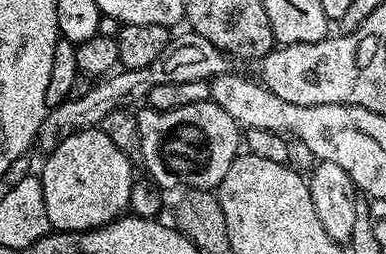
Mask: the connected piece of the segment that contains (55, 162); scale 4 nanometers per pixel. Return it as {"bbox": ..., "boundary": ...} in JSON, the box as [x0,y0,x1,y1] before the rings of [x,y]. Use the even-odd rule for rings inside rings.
{"bbox":[40,128,136,232],"boundary":[[[91,128],[88,130],[77,130],[72,136],[68,136],[63,142],[57,146],[51,154],[45,155],[46,163],[42,166],[40,177],[42,187],[44,188],[44,209],[48,212],[48,220],[51,227],[58,232],[69,232],[72,230],[95,230],[97,226],[107,226],[109,222],[113,222],[115,218],[121,218],[130,210],[130,196],[136,181],[136,175],[132,167],[132,160],[128,156],[124,156],[124,152],[120,152],[120,148],[116,148],[116,144],[112,144],[112,140],[108,140],[108,136],[104,136],[101,128]]]}

